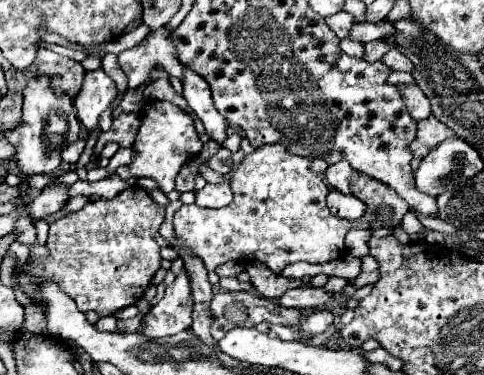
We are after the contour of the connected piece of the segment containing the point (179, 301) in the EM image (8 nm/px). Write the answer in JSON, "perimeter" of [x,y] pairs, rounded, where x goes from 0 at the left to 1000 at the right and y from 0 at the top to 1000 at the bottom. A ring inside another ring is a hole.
{"perimeter":[[[382,725],[366,731],[362,752],[345,763],[341,795],[312,816],[312,832],[300,843],[295,864],[300,896],[333,901],[357,896],[395,869],[395,827],[399,827],[399,789],[395,789],[395,747]]]}

